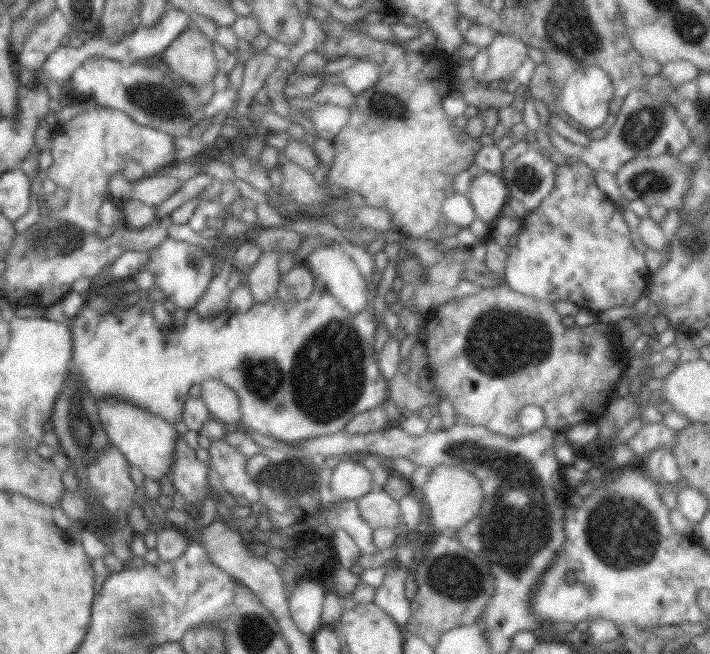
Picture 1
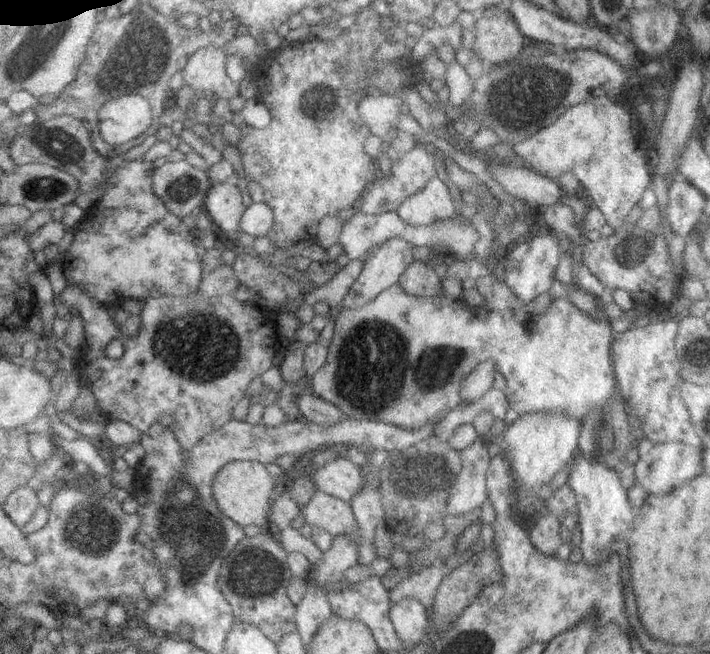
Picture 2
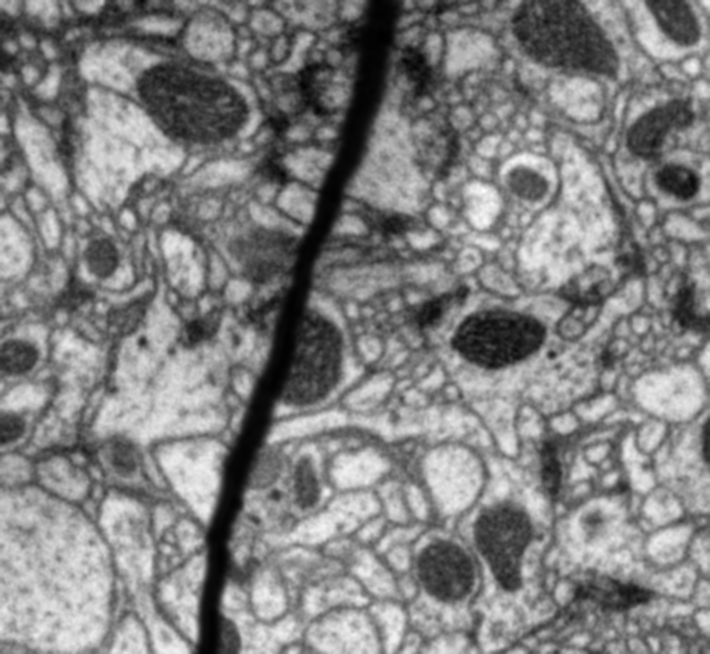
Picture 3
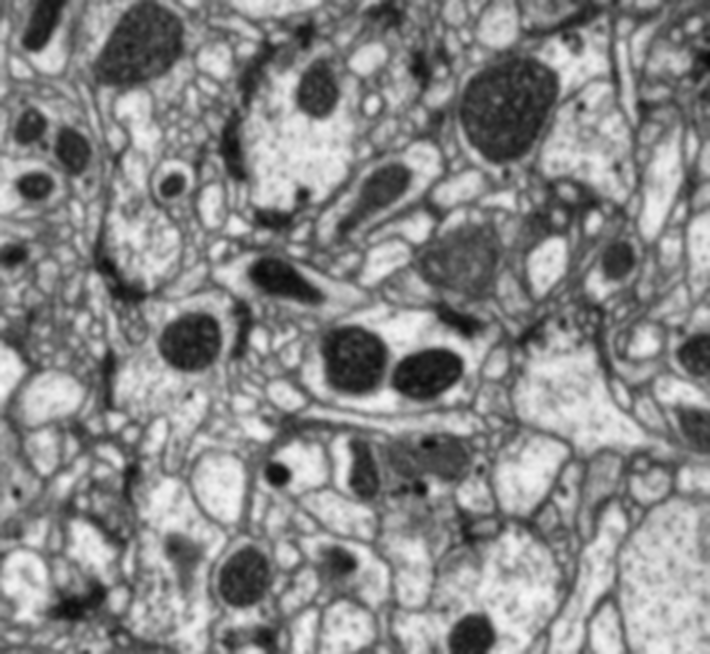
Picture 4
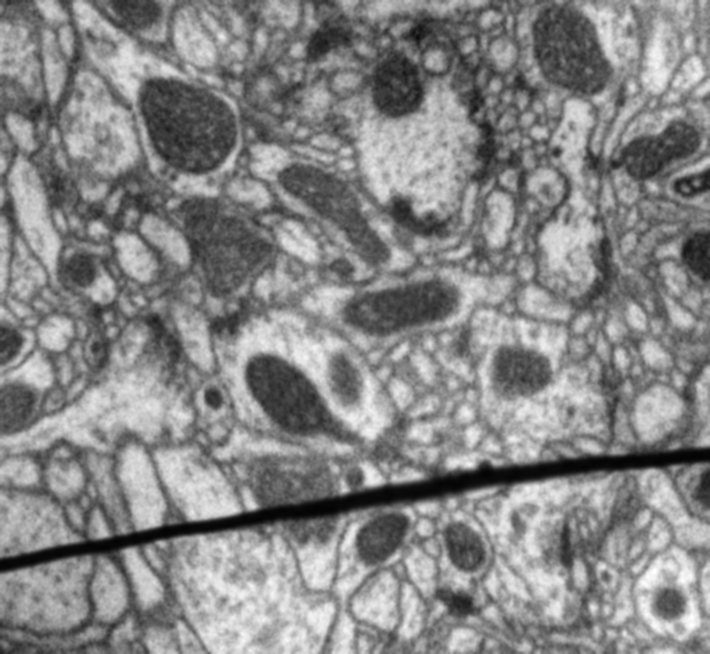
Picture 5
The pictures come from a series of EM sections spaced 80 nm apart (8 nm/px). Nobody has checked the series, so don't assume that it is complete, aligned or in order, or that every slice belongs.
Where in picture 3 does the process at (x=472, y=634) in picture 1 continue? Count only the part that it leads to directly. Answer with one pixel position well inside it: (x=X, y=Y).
(x=445, y=651)

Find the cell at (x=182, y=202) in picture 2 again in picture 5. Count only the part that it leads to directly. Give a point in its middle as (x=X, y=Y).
(x=547, y=187)

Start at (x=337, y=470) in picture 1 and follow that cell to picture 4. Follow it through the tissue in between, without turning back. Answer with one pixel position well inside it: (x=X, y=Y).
(x=299, y=466)

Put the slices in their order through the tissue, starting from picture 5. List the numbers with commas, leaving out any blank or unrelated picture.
5, 4, 3, 2, 1

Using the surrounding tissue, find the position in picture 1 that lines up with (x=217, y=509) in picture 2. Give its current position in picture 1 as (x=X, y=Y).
(x=486, y=512)

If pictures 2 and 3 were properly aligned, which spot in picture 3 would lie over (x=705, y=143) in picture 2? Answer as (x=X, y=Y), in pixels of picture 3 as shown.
(x=1, y=139)

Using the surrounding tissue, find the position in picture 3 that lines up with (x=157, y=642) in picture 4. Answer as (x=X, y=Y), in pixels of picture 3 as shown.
(x=531, y=627)

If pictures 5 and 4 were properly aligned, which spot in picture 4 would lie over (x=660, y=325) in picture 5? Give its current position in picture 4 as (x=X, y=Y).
(x=62, y=318)

